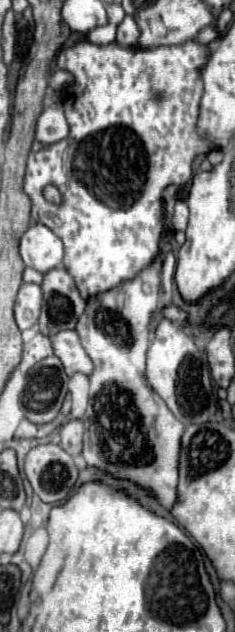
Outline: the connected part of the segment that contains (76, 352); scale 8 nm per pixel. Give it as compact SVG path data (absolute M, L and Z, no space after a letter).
M62 331L62 333L54 335L52 347L54 347L54 353L60 357L68 377L72 377L74 373L84 373L84 375L92 373L94 365L92 365L88 353L84 351L76 331Z

